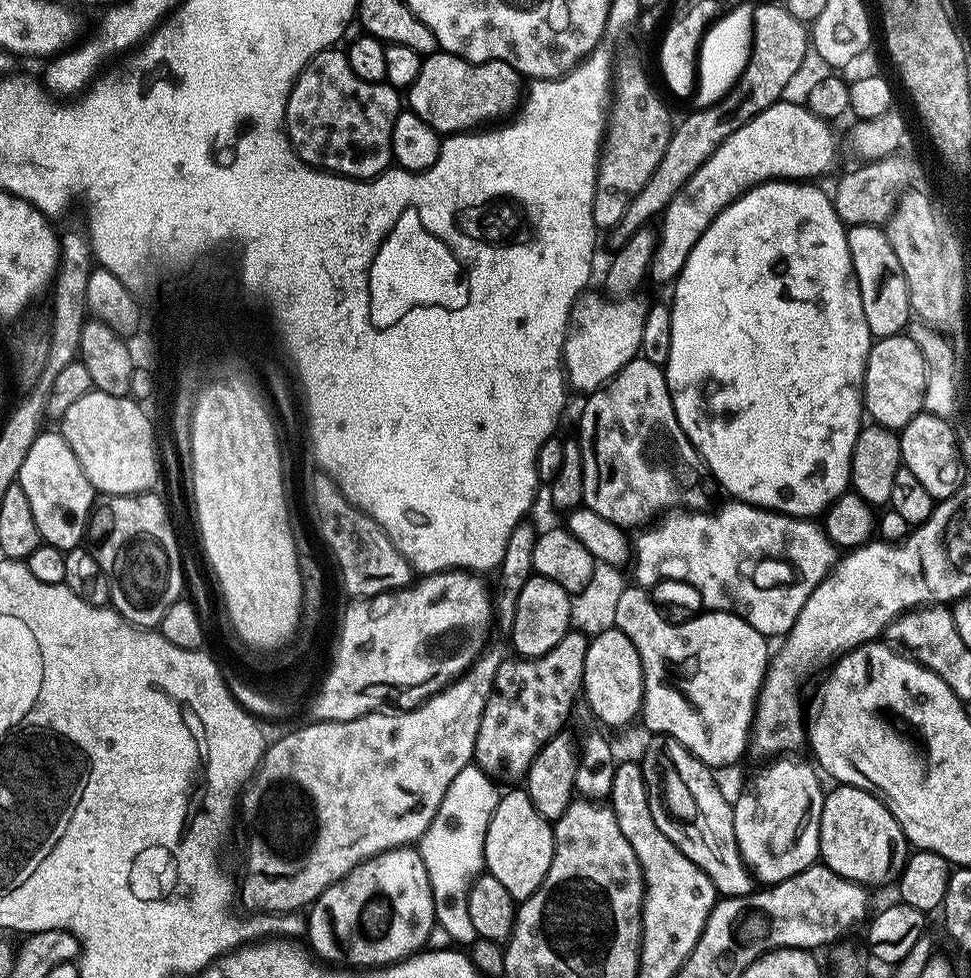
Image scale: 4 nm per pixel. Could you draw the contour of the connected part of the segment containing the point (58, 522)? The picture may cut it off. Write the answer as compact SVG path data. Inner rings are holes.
M37 435L32 451L24 459L22 483L34 510L34 520L40 524L41 541L61 550L71 550L81 547L83 540L80 539L88 528L88 515L92 512L88 499L94 496L94 489L88 483L78 458L64 443L63 435L55 435Z

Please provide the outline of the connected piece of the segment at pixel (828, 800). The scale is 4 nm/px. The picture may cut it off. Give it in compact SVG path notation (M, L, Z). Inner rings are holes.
M844 782L825 795L820 811L819 859L824 867L834 870L842 879L851 880L853 884L869 886L868 884L888 884L891 880L893 883L908 861L910 845L891 807L875 791L864 786L855 788L856 786L855 783Z

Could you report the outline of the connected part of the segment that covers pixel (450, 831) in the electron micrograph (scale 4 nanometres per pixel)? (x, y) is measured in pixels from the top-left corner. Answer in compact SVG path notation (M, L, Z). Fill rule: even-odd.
M475 763L467 764L462 770L458 770L458 774L454 774L454 780L446 786L446 792L442 794L430 826L418 841L418 851L426 866L432 891L436 924L446 930L449 941L456 943L457 940L460 944L477 943L474 922L470 922L468 892L477 876L485 871L486 830L501 795L501 789L493 777L487 776ZM460 784L478 784L476 792L492 792L492 800L476 800L476 808L452 808L452 792L460 792Z

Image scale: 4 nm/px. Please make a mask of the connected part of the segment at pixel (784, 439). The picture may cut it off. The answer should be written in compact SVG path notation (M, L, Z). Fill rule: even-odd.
M815 183L757 184L713 218L702 238L698 238L694 250L690 250L686 262L680 268L679 276L674 280L676 297L670 300L672 334L666 365L668 389L678 422L700 457L704 459L704 465L712 473L713 481L719 487L721 484L732 495L729 497L737 501L797 518L816 518L816 515L819 517L827 513L833 502L849 491L854 442L866 416L864 371L868 365L868 351L874 343L870 326L866 326L866 314L862 310L862 294L852 265L846 225L836 210L833 197L829 193L827 196L822 189L815 188L812 184Z

